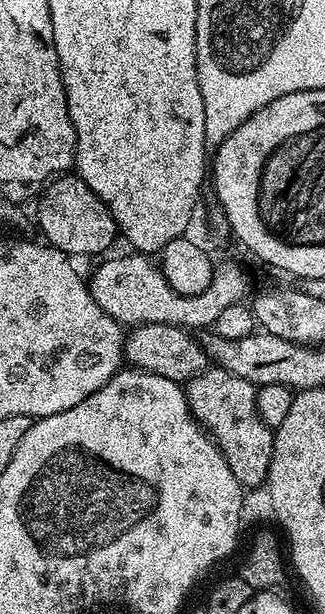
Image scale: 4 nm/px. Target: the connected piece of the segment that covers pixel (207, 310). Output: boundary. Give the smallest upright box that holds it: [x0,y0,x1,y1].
[88,253,251,329]

